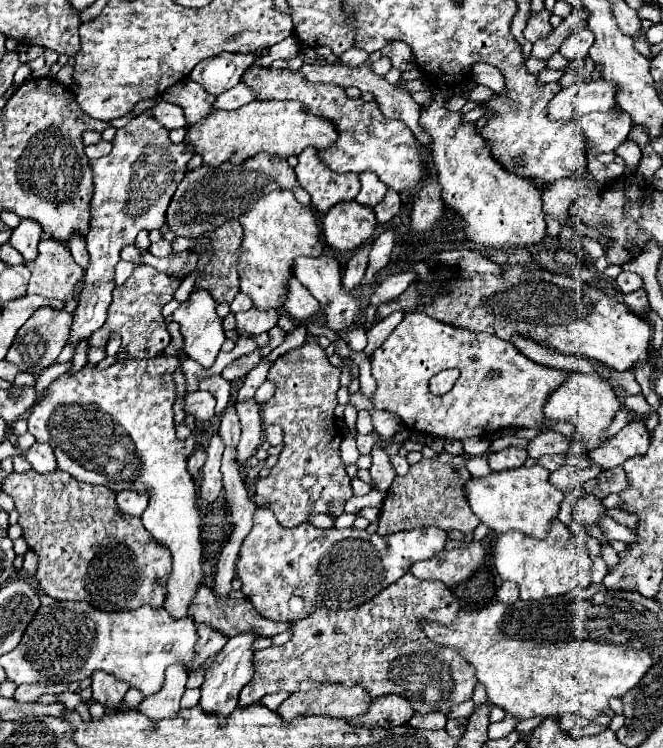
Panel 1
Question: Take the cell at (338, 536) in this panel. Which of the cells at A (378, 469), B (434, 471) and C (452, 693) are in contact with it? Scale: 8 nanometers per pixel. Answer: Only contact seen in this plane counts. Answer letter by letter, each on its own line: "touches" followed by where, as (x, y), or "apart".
A: apart
B: touches (411, 529)
C: touches (354, 606)

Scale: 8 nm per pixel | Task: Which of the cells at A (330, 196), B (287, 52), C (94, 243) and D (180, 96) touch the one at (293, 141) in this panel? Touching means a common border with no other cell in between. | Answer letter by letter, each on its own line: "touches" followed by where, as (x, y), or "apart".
A: touches (306, 148)
B: apart
C: touches (189, 146)
D: touches (201, 119)

